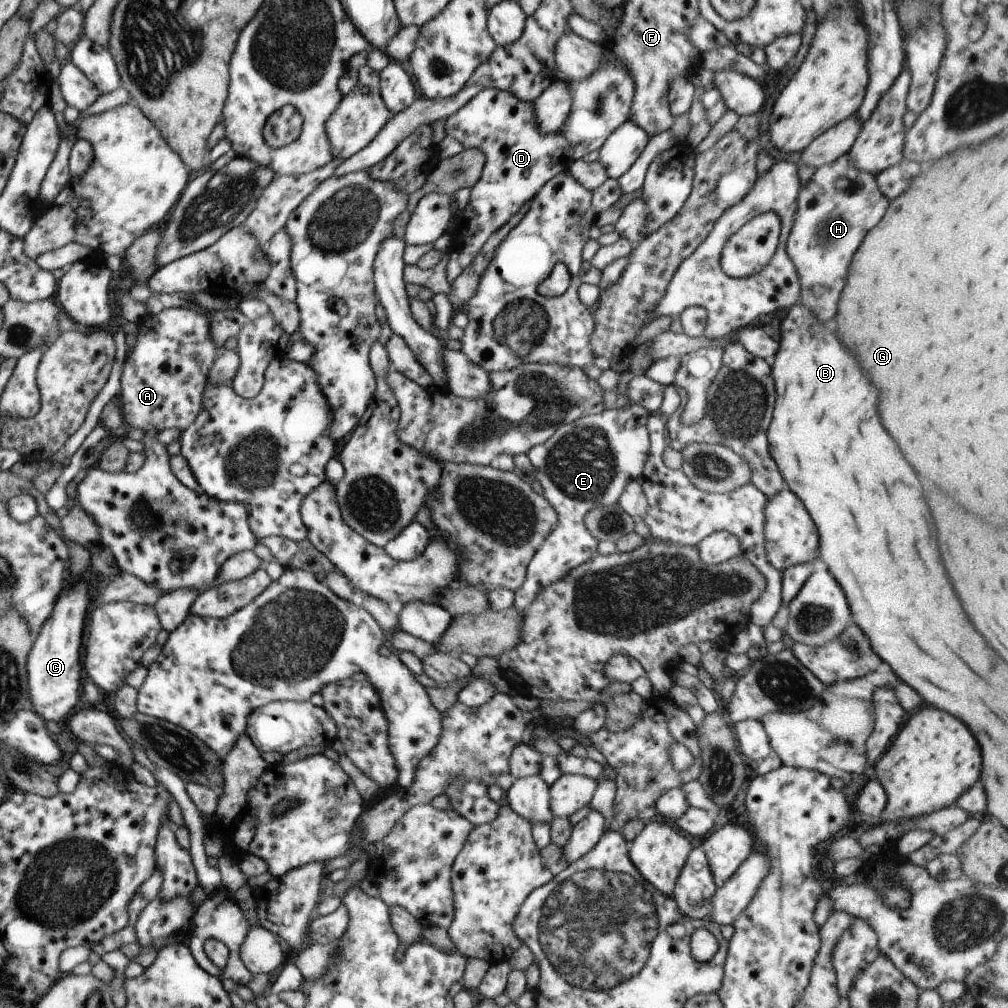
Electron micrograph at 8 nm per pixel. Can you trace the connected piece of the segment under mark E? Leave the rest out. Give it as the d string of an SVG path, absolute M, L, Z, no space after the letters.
M627 403L625 408L605 409L594 415L583 415L570 423L561 424L557 430L543 442L533 446L526 454L534 470L534 478L539 482L544 499L551 505L557 515L556 525L533 553L526 567L525 580L514 593L512 608L519 614L534 602L540 588L546 587L566 572L593 557L598 541L595 540L584 525L584 516L596 506L610 505L618 502L623 487L629 481L639 480L648 457L650 442L646 422L651 411L641 403Z

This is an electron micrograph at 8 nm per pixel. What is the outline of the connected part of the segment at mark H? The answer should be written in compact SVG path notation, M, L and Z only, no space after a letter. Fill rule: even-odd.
M846 154L829 166L816 169L807 186L798 191L792 227L786 238L786 253L801 286L799 300L811 310L817 322L825 324L835 316L851 256L867 232L881 220L888 204L888 198L877 188L875 177L859 170Z

